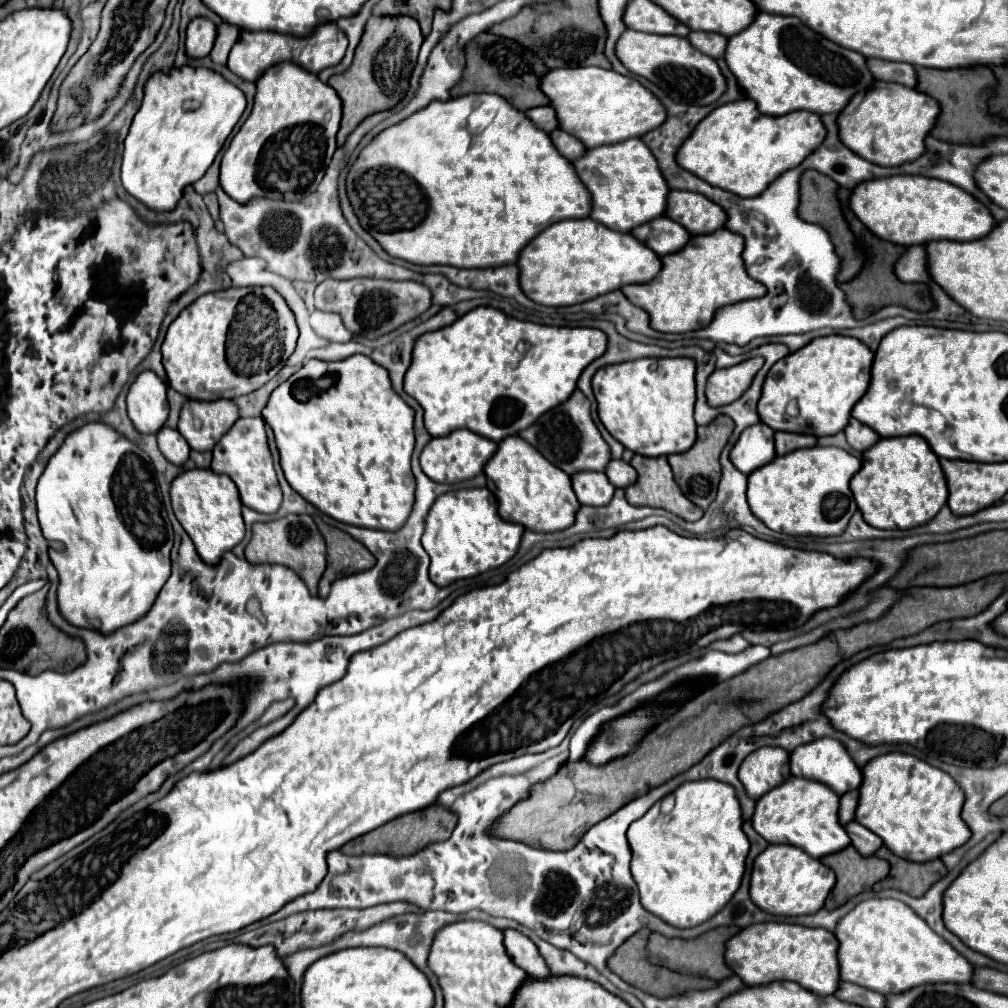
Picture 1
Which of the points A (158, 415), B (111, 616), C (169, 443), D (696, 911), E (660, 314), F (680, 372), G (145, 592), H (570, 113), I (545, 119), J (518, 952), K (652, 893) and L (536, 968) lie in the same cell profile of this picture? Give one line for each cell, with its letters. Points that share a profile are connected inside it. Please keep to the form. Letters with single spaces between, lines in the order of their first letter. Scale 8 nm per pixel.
A
B G
C
D K
E
F
H
I
J L

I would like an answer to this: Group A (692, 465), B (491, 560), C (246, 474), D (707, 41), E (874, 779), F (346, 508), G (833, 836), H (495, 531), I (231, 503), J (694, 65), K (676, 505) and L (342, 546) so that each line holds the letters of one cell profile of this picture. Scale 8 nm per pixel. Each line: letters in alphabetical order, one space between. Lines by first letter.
A
B H
C
D
E
F
G
I
J
K
L

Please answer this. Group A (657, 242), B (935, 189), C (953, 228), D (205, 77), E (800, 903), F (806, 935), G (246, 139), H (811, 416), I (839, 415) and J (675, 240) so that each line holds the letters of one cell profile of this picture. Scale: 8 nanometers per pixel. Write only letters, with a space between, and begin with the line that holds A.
A J
B C
D
E
F
G
H I

